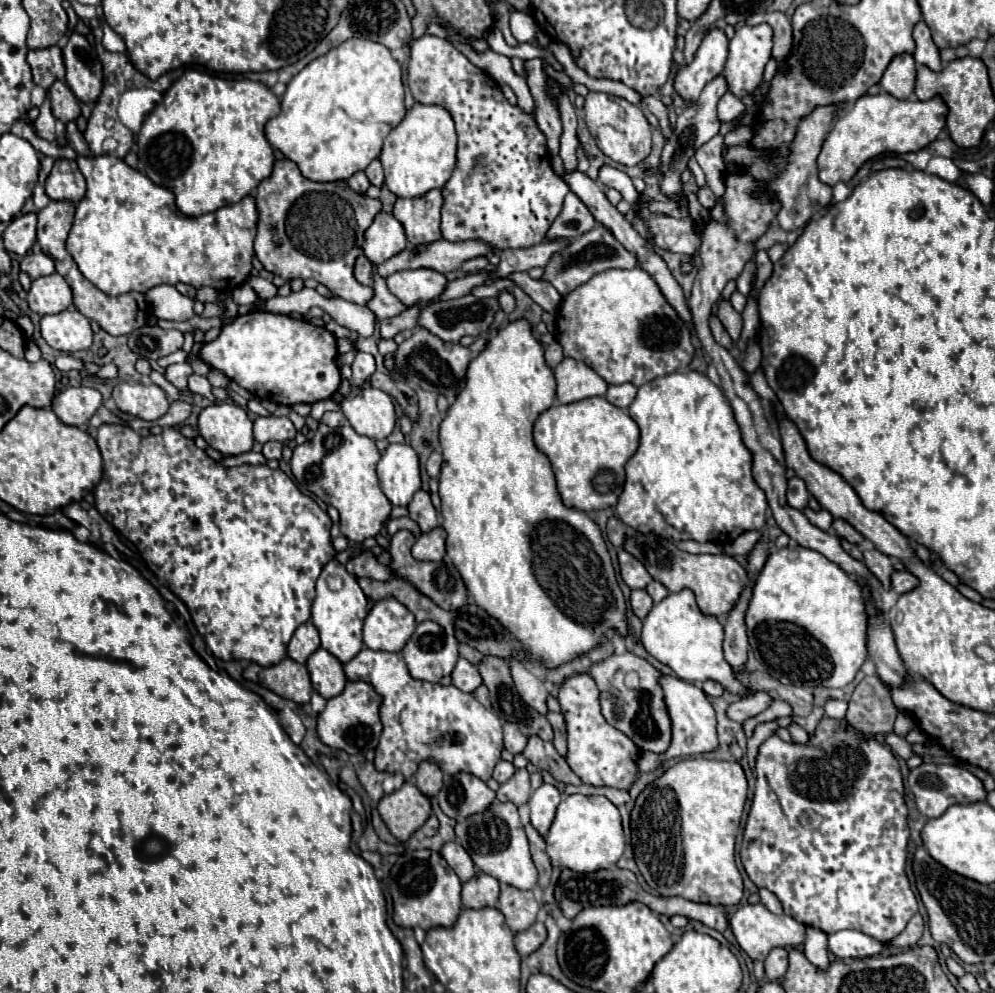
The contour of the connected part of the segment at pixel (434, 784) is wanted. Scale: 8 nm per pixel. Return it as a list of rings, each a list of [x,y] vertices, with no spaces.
[[[421,761],[415,773],[415,785],[421,789],[423,795],[435,797],[443,785],[443,771],[431,761]]]

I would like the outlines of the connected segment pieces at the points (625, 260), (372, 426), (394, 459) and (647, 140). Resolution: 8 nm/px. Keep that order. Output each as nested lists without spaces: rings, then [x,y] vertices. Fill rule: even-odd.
[[[597,225],[595,229],[591,229],[591,231],[583,233],[583,235],[579,235],[579,237],[573,239],[573,241],[569,241],[559,253],[555,253],[555,257],[551,257],[551,261],[543,267],[543,277],[541,277],[541,279],[547,281],[547,283],[551,283],[551,285],[559,291],[559,295],[567,295],[567,293],[571,293],[575,287],[587,283],[593,275],[597,275],[597,273],[601,273],[601,271],[615,269],[615,267],[619,267],[619,269],[633,269],[633,267],[637,267],[637,265],[639,265],[637,257],[635,257],[631,251],[627,251],[627,249],[613,237],[613,233],[611,233],[607,227]]]
[[[365,387],[353,399],[343,399],[339,407],[351,427],[369,439],[387,439],[395,427],[393,401],[381,389]]]
[[[389,445],[377,465],[377,477],[379,477],[381,489],[383,489],[385,497],[391,501],[391,505],[407,507],[411,503],[411,497],[421,489],[417,451],[411,445]]]
[[[589,93],[585,97],[585,123],[589,133],[597,139],[597,147],[613,161],[633,167],[651,153],[651,127],[639,105],[629,103],[609,93]]]

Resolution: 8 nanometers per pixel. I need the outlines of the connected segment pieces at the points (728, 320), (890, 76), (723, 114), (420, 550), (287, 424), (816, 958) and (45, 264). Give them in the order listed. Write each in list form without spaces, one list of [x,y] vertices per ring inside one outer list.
[[[727,301],[727,305],[719,305],[719,309],[717,309],[717,317],[719,317],[721,323],[725,325],[725,329],[729,331],[731,339],[737,341],[739,335],[741,335],[741,327],[743,327],[743,323],[741,323],[741,313],[737,313],[737,311],[733,309],[731,301]]]
[[[897,55],[881,77],[881,87],[899,99],[909,99],[915,89],[915,61],[913,55]]]
[[[725,93],[725,95],[719,99],[717,115],[719,115],[719,121],[721,121],[721,123],[729,123],[729,121],[737,119],[743,111],[745,111],[745,105],[743,105],[741,99],[735,97],[733,93]]]
[[[437,527],[429,533],[423,533],[413,545],[413,557],[417,561],[441,561],[445,557],[445,529]]]
[[[257,417],[253,423],[253,437],[259,443],[295,439],[295,427],[287,417]]]
[[[811,925],[805,927],[805,947],[803,947],[807,959],[817,965],[819,969],[829,967],[829,957],[827,957],[827,933],[821,929],[815,929]]]
[[[33,247],[33,251],[29,251],[21,263],[21,269],[25,273],[29,273],[31,279],[43,277],[43,275],[51,275],[55,273],[55,265],[51,261],[51,257],[47,257],[39,247]]]

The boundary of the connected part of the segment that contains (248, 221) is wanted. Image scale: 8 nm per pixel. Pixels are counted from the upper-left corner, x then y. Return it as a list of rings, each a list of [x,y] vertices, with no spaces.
[[[113,155],[97,157],[79,156],[76,163],[87,181],[87,193],[79,201],[75,211],[75,221],[69,231],[67,251],[73,255],[81,273],[103,293],[123,295],[129,291],[145,293],[157,285],[193,285],[213,287],[217,291],[229,293],[247,281],[253,261],[253,239],[257,233],[257,207],[251,195],[243,197],[239,203],[221,207],[213,213],[201,217],[185,217],[175,207],[173,191],[155,185],[147,175],[129,167],[123,159]]]

